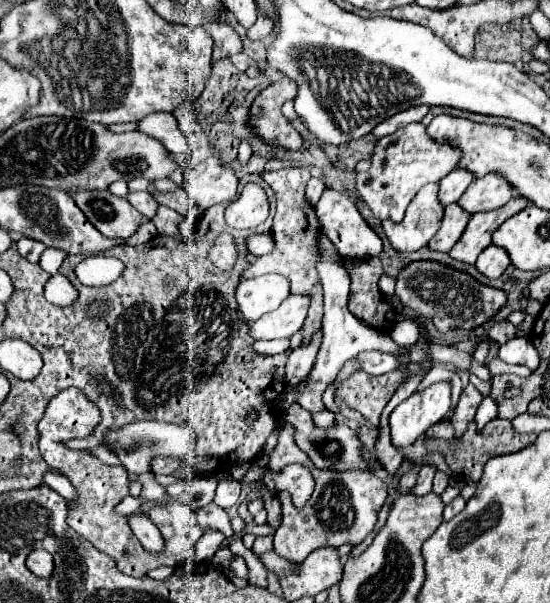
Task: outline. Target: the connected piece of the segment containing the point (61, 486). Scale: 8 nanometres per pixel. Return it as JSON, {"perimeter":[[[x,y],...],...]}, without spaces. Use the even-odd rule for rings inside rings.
{"perimeter":[[[49,473],[49,475],[45,477],[45,483],[47,483],[51,489],[55,489],[59,495],[63,495],[69,503],[75,503],[75,501],[79,499],[79,497],[77,497],[75,487],[69,483],[69,479],[67,479],[67,477],[59,477],[59,475]]]}

